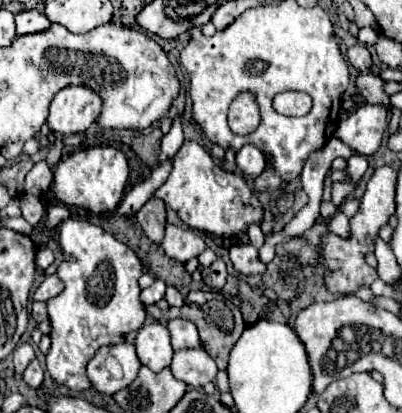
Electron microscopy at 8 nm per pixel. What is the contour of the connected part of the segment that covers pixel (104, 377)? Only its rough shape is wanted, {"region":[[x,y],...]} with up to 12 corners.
{"region":[[135,344],[101,346],[87,364],[91,386],[115,394],[141,368]]}

